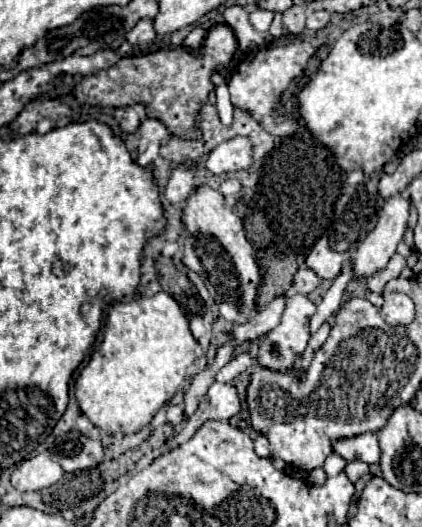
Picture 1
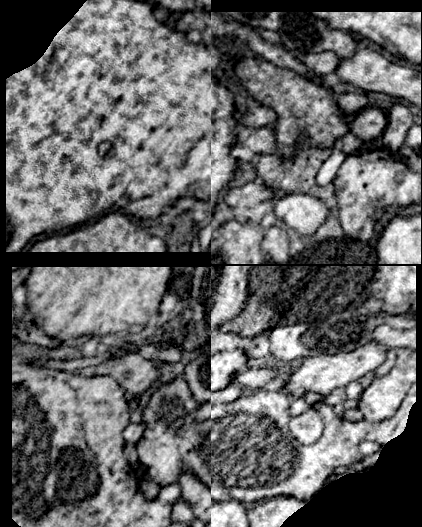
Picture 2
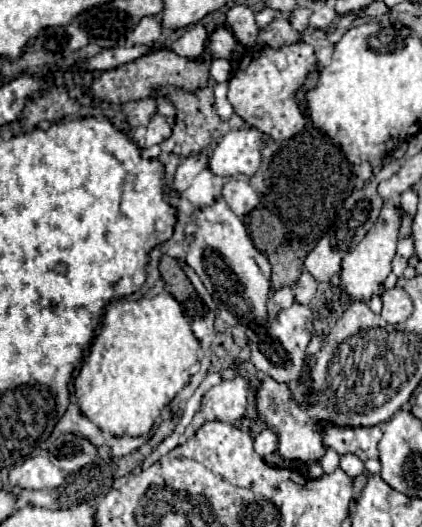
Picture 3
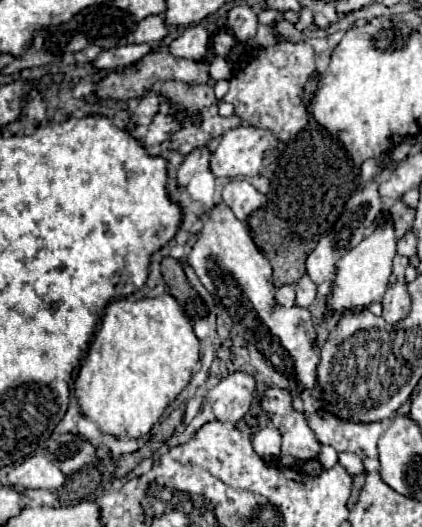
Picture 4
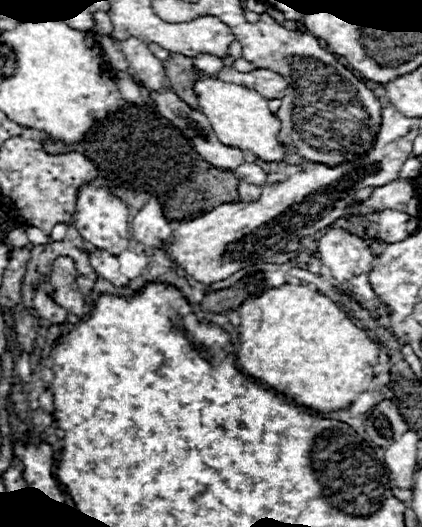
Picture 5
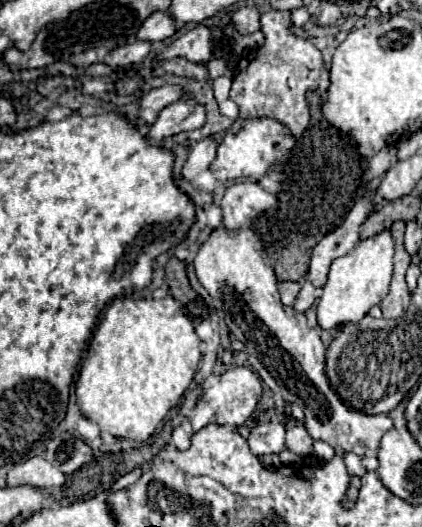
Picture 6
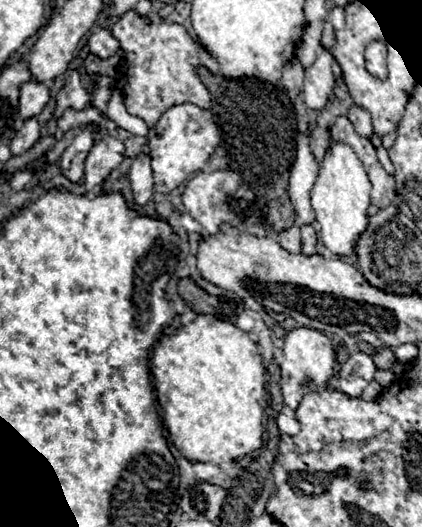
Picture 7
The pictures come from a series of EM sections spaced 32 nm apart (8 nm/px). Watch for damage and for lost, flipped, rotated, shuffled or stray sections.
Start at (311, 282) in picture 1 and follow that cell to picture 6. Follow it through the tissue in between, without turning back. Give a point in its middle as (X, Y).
(306, 298)

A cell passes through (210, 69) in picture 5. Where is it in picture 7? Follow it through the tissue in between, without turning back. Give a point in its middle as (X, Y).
(360, 118)

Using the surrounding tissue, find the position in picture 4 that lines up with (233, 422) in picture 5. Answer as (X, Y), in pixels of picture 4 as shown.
(55, 301)

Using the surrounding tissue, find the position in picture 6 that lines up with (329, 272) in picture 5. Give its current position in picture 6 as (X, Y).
(214, 382)

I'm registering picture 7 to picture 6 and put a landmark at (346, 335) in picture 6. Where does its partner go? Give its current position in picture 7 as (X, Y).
(363, 244)

